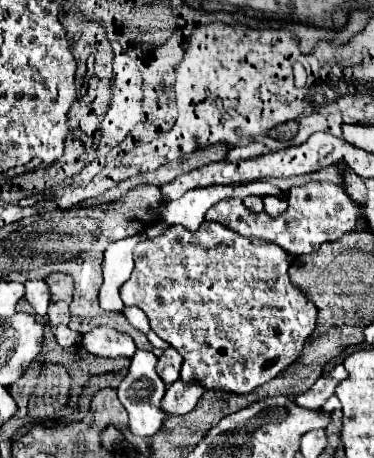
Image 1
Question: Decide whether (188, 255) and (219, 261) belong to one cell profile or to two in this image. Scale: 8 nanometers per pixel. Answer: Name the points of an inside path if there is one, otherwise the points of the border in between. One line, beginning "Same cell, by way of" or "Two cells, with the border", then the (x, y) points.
Same cell, by way of (204, 260)

